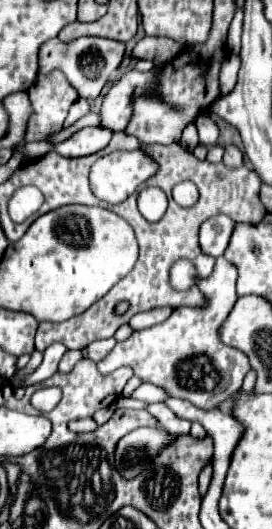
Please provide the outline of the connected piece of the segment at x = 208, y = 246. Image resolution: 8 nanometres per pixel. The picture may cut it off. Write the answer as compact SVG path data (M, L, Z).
M212 218L208 222L202 224L200 228L200 248L202 252L206 252L206 256L222 256L226 250L226 244L230 242L234 230L234 222L230 218Z

